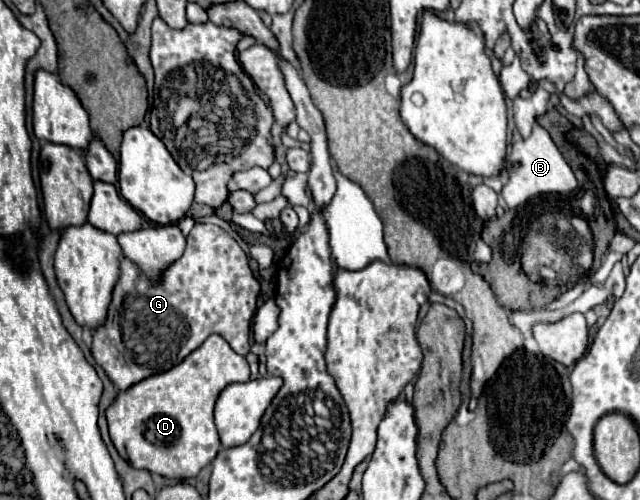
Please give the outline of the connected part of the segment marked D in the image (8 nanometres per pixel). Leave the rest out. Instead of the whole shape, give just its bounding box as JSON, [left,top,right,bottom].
[107,333,249,479]

